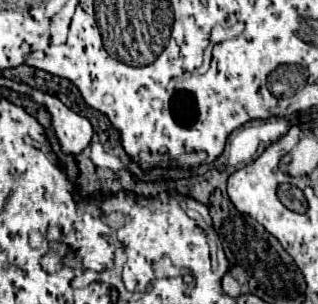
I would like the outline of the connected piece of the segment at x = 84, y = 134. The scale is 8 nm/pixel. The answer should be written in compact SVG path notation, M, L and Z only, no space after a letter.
M29 87L23 89L23 95L27 95L37 101L42 107L47 107L51 117L53 117L53 129L55 129L55 135L61 143L61 149L65 153L81 153L91 137L93 137L93 125L89 123L87 117L83 115L77 115L75 111L71 111L69 107L65 107L57 97L53 97L52 94L42 92L37 89Z

